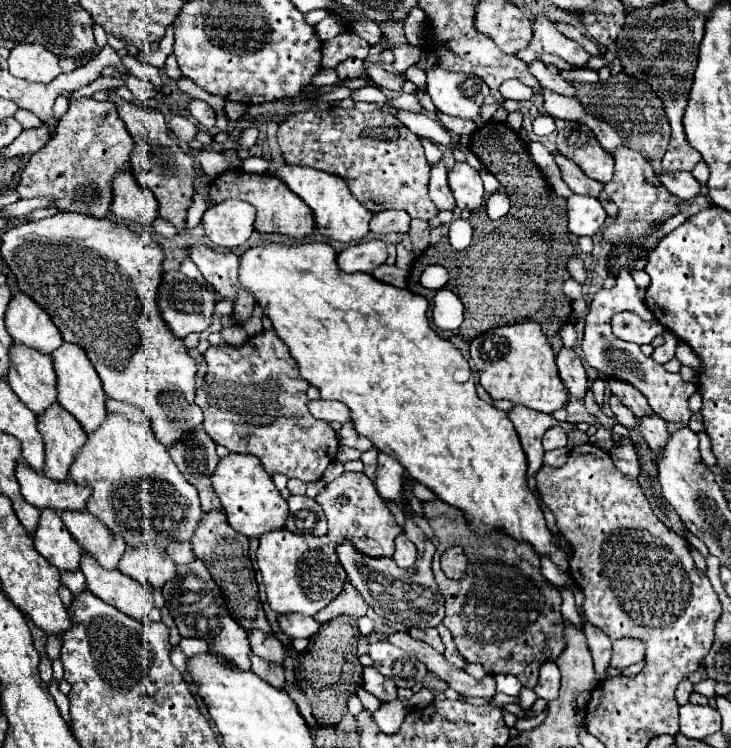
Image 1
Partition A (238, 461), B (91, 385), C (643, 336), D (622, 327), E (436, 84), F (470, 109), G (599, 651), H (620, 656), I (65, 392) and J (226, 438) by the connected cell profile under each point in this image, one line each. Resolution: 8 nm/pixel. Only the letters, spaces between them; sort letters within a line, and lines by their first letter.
A
B I
C D
E F
G
H
J

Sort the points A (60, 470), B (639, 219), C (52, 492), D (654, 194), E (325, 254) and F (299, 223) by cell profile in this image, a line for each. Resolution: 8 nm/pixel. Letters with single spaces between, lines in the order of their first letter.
A
B D
C
E
F

